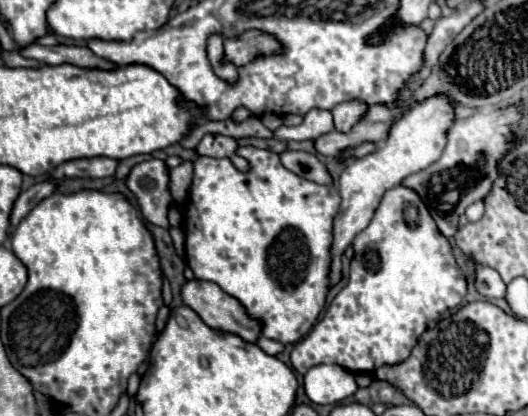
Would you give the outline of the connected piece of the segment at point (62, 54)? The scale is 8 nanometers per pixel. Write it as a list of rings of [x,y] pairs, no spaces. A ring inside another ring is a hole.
[[[30,45],[20,51],[24,57],[36,59],[44,65],[76,65],[84,69],[102,69],[102,71],[112,71],[114,65],[108,59],[96,57],[88,47],[76,47],[76,45],[58,45],[58,47],[42,47],[42,45]]]

